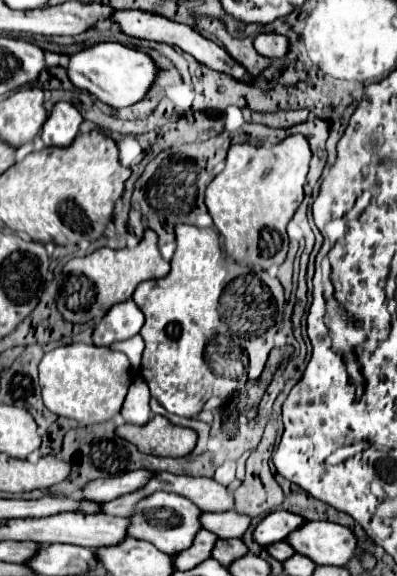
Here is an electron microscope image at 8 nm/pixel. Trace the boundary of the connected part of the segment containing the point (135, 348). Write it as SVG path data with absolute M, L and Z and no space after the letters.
M135 335L135 337L127 339L127 341L113 343L111 349L125 353L125 355L129 357L129 361L131 361L131 369L133 369L133 371L139 369L139 365L141 365L141 355L143 355L143 339L141 339L139 335Z

